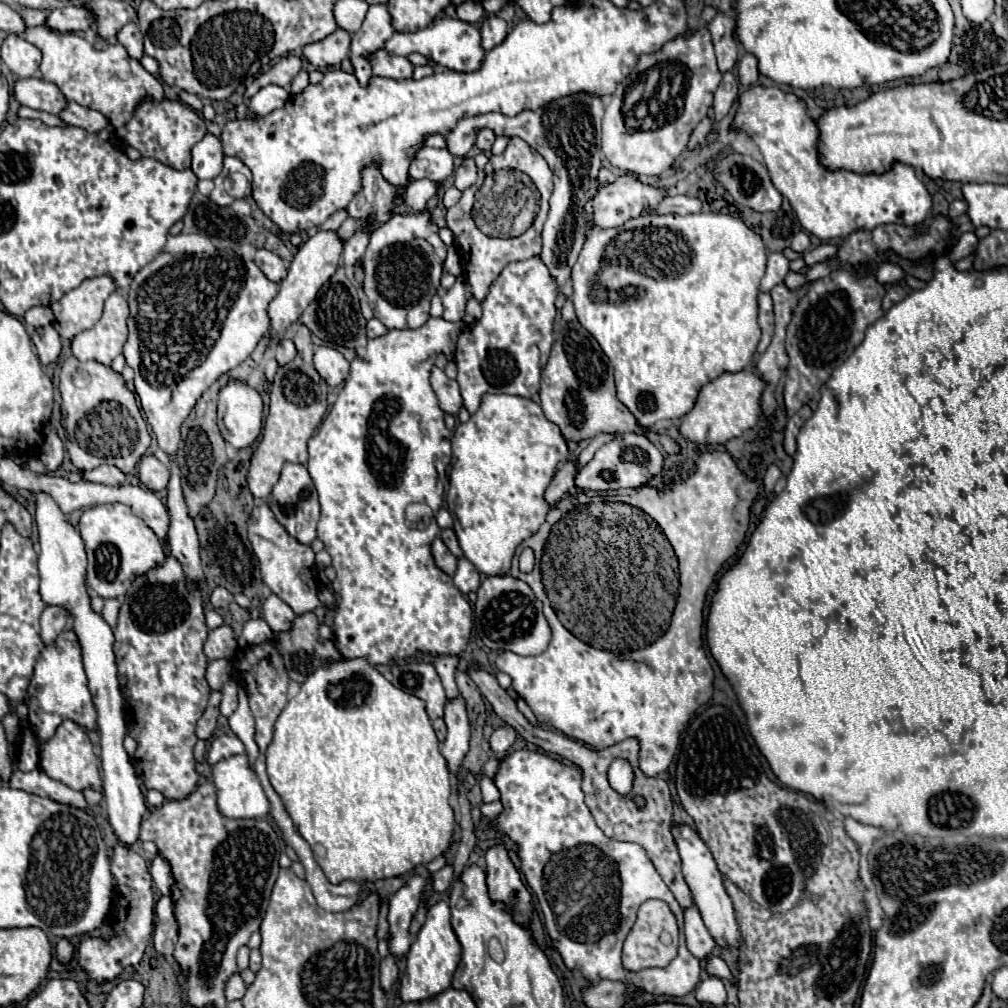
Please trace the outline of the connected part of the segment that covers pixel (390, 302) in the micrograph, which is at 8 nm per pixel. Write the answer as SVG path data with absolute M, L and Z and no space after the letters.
M423 212L419 216L393 216L383 226L379 226L369 240L367 252L363 254L363 266L365 266L365 294L369 298L369 304L375 312L375 318L381 320L389 330L413 330L421 328L429 320L429 302L431 296L439 290L439 280L443 274L443 262L445 262L445 244L437 236L437 224L431 222L429 212Z

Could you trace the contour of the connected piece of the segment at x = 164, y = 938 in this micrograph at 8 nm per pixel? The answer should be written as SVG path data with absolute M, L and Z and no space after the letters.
M161 896L155 906L155 932L153 944L159 954L173 954L177 944L179 928L173 912L173 902L169 896Z

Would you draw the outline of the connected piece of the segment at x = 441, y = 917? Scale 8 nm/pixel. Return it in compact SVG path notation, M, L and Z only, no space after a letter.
M441 900L429 908L427 920L407 954L407 968L401 978L401 990L399 990L401 1000L403 1002L425 1002L445 992L451 986L453 972L459 960L461 960L461 944L457 944L455 932L451 928L451 910L447 902Z

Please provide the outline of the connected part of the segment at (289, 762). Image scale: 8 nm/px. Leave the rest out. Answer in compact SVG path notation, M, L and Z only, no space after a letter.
M339 660L339 662L323 664L321 668L317 668L317 672L313 672L313 676L309 676L309 680L305 684L301 684L299 694L293 700L289 700L289 704L285 706L285 710L281 712L281 716L275 724L273 744L269 744L269 748L267 748L267 772L269 772L273 788L281 796L299 834L311 846L315 846L315 848L319 846L319 854L315 856L315 860L333 884L341 884L345 880L375 882L375 880L383 880L383 878L395 878L395 876L409 874L413 868L425 866L425 864L433 862L437 856L441 856L453 840L455 814L449 804L451 776L449 776L447 762L439 752L437 736L425 714L425 704L417 696L409 696L407 692L401 692L391 682L387 682L375 668L369 666L367 660Z

